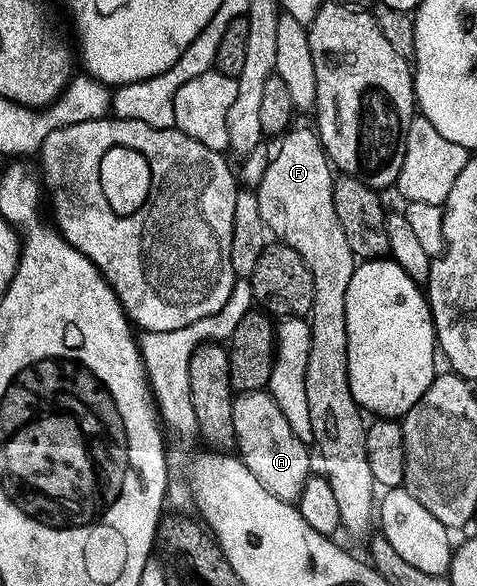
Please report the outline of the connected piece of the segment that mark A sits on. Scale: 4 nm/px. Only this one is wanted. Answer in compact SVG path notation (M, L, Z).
M269 390L243 391L235 398L232 409L232 425L234 426L234 441L237 454L252 473L256 473L259 481L276 497L280 497L285 503L297 504L301 497L301 491L305 487L306 480L311 477L310 451L311 448L296 433L292 433L292 425L280 413L280 405L270 395Z

